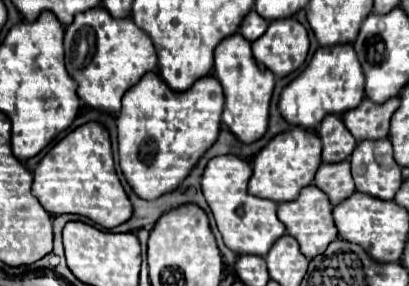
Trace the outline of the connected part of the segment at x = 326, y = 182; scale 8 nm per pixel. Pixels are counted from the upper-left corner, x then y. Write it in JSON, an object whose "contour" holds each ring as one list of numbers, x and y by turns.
{"contour":[[338,162,338,164,320,164,314,184,328,194,330,202,336,206,348,196,352,196,354,190,354,180,350,174,350,162]]}

